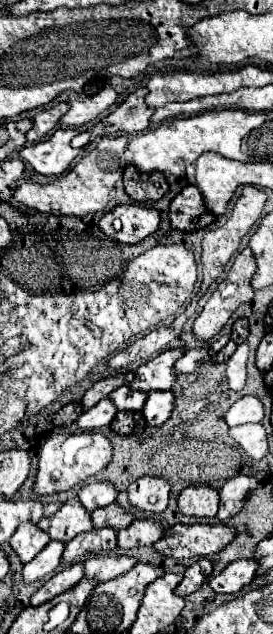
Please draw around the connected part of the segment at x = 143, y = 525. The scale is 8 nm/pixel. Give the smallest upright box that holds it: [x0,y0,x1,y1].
[117,519,169,549]

